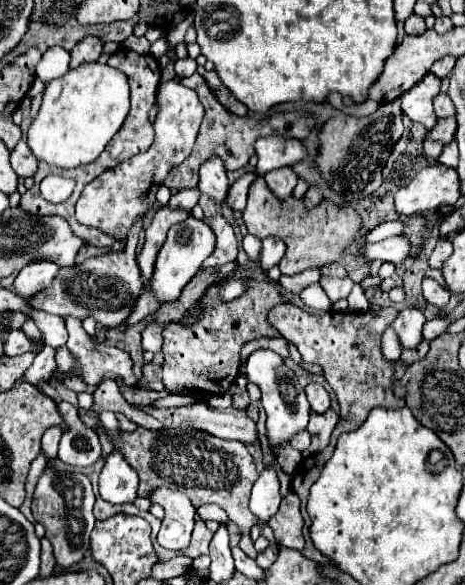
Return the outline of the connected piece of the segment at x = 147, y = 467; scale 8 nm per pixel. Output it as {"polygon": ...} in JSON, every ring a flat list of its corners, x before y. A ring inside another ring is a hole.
{"polygon":[[139,427,133,433,123,433,119,447,129,465,139,473,141,497,149,497,153,487,173,487,173,491,187,495,195,507,203,503,221,505,231,521,239,525,241,535,249,533,253,523,257,523,249,511,249,493,259,473,241,441,217,439,215,435,207,435,207,431,151,431]]}

